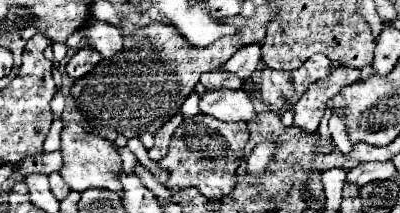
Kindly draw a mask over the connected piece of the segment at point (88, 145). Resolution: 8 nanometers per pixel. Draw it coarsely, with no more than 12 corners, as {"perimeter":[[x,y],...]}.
{"perimeter":[[79,124],[61,132],[71,190],[123,196],[123,162],[113,142]]}

